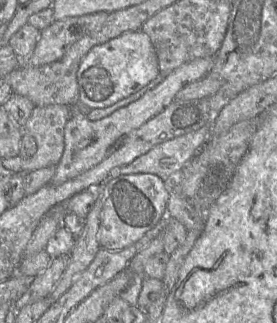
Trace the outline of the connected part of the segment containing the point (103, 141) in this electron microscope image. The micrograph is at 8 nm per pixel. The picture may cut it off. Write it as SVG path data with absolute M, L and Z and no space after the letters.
M214 57L197 58L189 61L174 70L160 84L147 91L138 100L97 121L89 120L84 114L78 112L77 108L72 108L72 116L64 129L64 152L61 160L55 166L55 175L50 184L61 185L102 162L118 150L127 141L131 133L167 108L185 85L207 76L213 65Z

